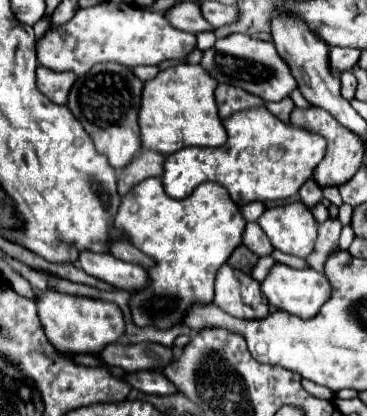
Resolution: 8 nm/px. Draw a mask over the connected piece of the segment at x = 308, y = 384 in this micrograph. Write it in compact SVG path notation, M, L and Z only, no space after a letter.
M305 378L301 382L303 382L303 388L307 388L307 392L311 396L315 396L315 398L325 398L325 400L333 400L335 398L335 394L329 388L323 388L323 386L319 386L319 384L311 382L311 380L305 380Z

